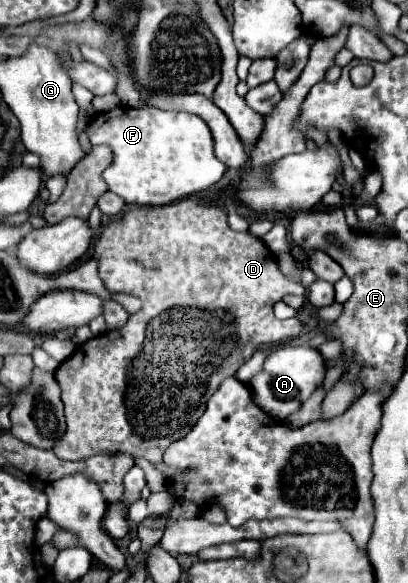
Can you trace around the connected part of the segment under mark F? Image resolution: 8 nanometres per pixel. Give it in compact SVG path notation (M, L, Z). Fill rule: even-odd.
M117 107L107 113L97 113L87 125L87 135L91 145L109 145L113 149L113 163L103 171L103 179L111 193L117 193L129 205L167 205L197 191L209 189L217 183L225 165L213 153L213 137L207 123L191 113L175 113L175 111L159 111L155 107L131 109Z

